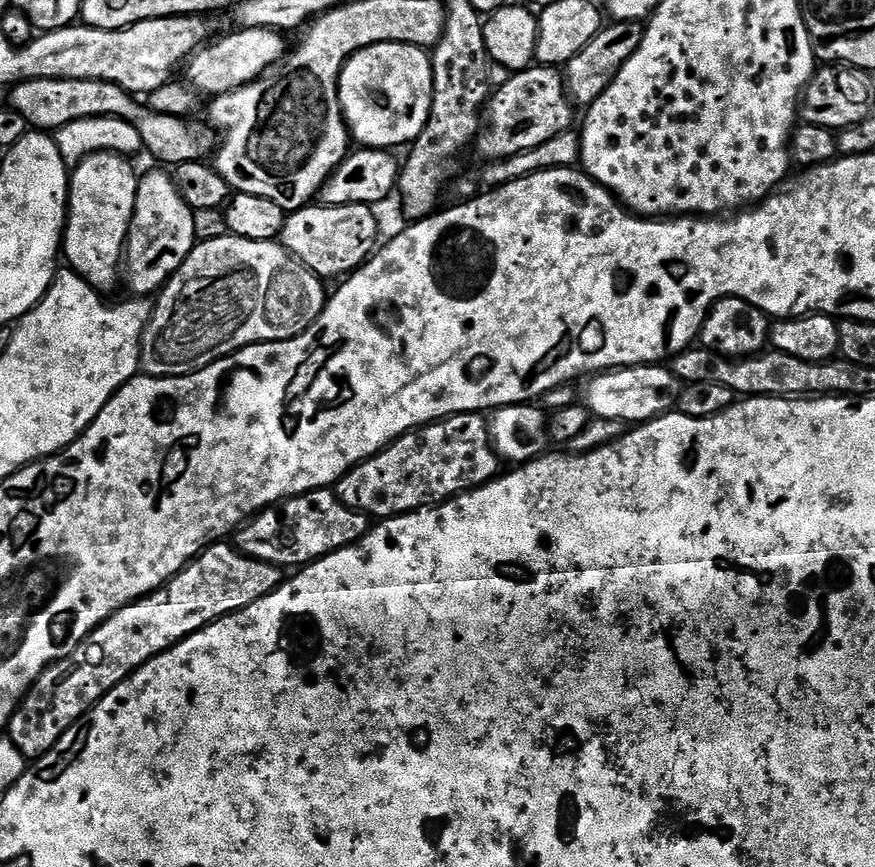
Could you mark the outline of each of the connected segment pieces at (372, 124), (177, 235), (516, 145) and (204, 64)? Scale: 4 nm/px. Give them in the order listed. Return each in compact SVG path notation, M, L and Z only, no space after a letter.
M375 44L358 50L344 63L340 75L340 108L357 145L396 150L399 144L411 145L422 134L432 112L432 57L413 44Z
M148 172L139 177L134 214L122 257L126 276L128 272L128 284L136 291L133 293L137 297L148 298L159 293L180 269L182 262L186 262L198 243L196 219L197 213L180 196L176 181L169 173L167 176L164 172Z
M533 66L522 72L513 72L505 85L497 87L491 93L486 105L486 115L482 120L480 135L474 141L477 148L485 157L485 161L506 160L514 154L522 154L526 150L534 150L534 146L542 146L542 142L550 142L550 138L558 138L558 134L569 131L572 124L573 101L568 95L566 80L560 76L555 67Z
M272 28L232 30L229 36L215 40L213 39L200 51L193 53L186 64L186 69L188 68L187 83L197 93L205 92L208 98L222 96L225 92L233 92L242 86L253 84L259 76L277 67L286 55L285 37Z

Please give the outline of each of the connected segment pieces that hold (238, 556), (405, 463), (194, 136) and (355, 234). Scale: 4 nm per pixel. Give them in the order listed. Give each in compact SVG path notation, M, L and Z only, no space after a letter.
M228 542L210 545L164 587L115 612L77 646L74 654L44 669L16 708L6 735L22 750L25 761L39 760L107 692L131 678L146 662L215 620L258 602L281 582L282 572L276 565L245 556Z
M463 412L449 416L447 420L414 428L398 437L378 455L351 468L334 485L334 491L343 504L369 518L416 512L433 502L450 500L461 492L481 488L501 475L502 461L491 443L490 424L481 413Z
M27 80L15 85L11 92L10 107L15 112L20 112L22 118L26 118L26 122L33 129L59 130L70 122L78 120L96 120L100 116L116 116L120 120L130 122L130 126L134 126L134 130L138 130L146 152L149 152L154 159L161 160L162 163L169 164L169 166L194 162L195 160L207 161L218 147L218 132L211 123L205 122L203 119L200 121L196 120L197 118L185 118L155 112L153 108L145 106L141 101L140 105L136 101L139 99L133 93L127 92L126 89L114 82L106 82L105 80Z
M313 202L297 212L287 213L278 240L291 256L297 256L316 276L344 278L361 268L377 251L380 224L372 212L375 211L371 204L321 206Z

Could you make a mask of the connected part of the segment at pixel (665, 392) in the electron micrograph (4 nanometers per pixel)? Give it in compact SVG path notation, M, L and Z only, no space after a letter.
M663 363L639 364L633 368L614 368L610 372L601 372L593 375L588 384L588 389L582 392L582 400L589 412L597 421L621 420L624 426L639 426L648 420L656 420L665 416L667 412L677 411L680 395L684 392L685 385L672 373L671 367Z

